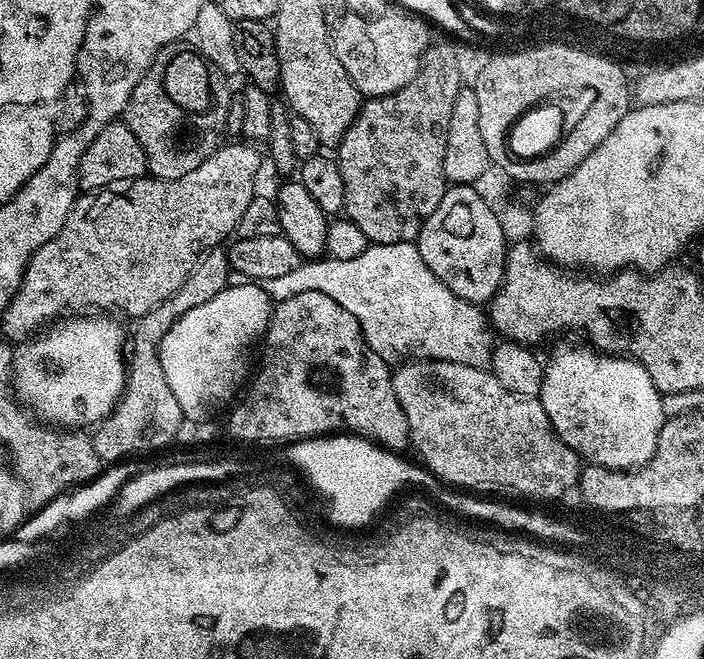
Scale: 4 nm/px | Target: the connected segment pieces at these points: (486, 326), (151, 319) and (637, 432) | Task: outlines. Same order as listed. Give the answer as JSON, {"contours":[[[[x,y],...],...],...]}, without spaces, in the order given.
{"contours":[[[[413,241],[370,244],[356,258],[304,260],[281,277],[256,283],[276,304],[309,290],[329,295],[358,320],[367,344],[389,364],[428,359],[484,368],[491,363],[494,334],[487,315],[446,287],[422,261]]],[[[223,247],[211,248],[201,256],[186,282],[182,282],[182,286],[178,286],[178,290],[166,298],[166,302],[154,306],[150,314],[135,317],[133,324],[136,325],[130,328],[126,340],[124,392],[116,403],[116,409],[95,425],[91,433],[94,450],[98,450],[98,458],[102,462],[124,462],[143,452],[167,449],[175,441],[184,415],[178,406],[178,398],[174,398],[170,390],[170,382],[166,382],[166,374],[162,374],[160,343],[162,338],[166,338],[166,330],[170,330],[170,326],[174,326],[182,314],[194,310],[194,306],[202,306],[202,302],[210,302],[214,294],[229,287],[228,276],[230,277],[230,269],[227,251]]],[[[560,344],[553,350],[552,357],[544,364],[544,377],[538,397],[540,405],[546,410],[558,438],[576,451],[581,461],[617,470],[643,468],[656,453],[658,434],[666,419],[662,393],[637,360],[605,354],[595,347],[587,347],[583,348],[580,344]]]]}

